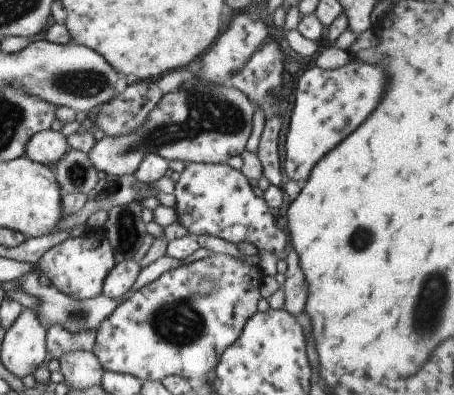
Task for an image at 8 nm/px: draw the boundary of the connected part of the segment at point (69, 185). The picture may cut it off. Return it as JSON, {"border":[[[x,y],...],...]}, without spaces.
{"border":[[[67,150],[51,169],[62,195],[88,194],[99,181],[98,169],[93,165],[89,154],[79,150]]]}

